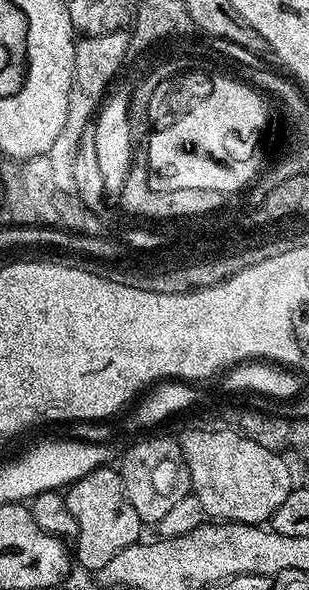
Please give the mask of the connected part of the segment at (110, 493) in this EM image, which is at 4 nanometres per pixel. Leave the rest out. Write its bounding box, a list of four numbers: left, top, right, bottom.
[65,467,145,574]

